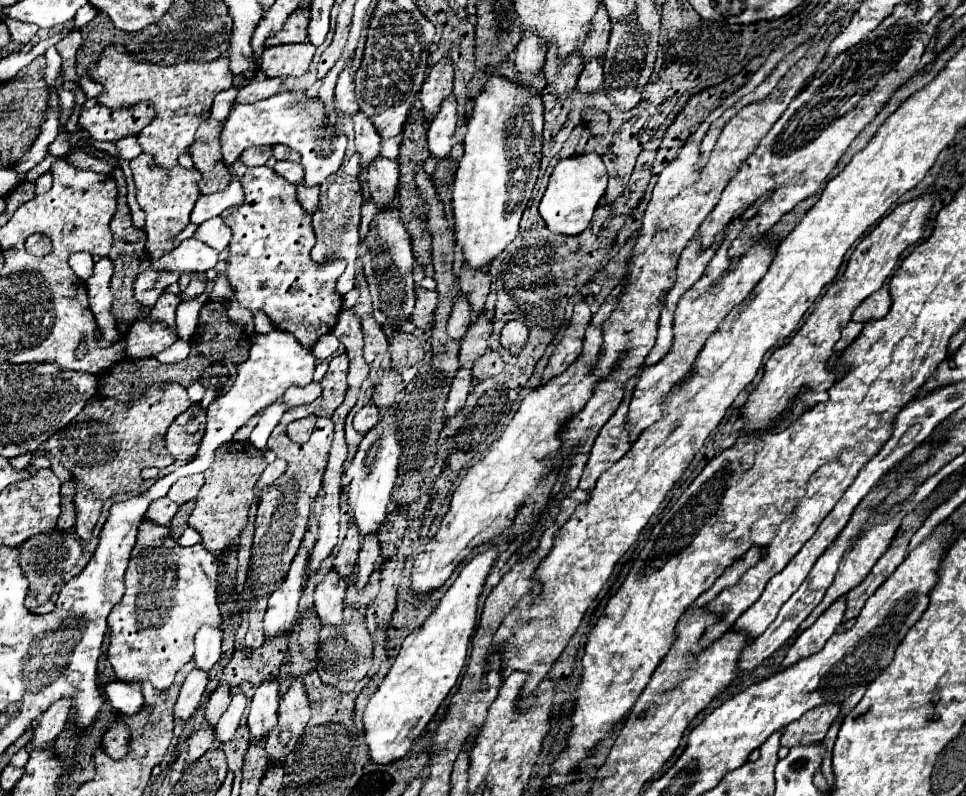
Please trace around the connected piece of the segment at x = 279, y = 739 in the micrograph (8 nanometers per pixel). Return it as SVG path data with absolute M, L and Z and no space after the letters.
M302 681L294 685L280 699L278 723L266 739L266 751L270 763L280 763L280 743L297 743L304 733L304 727L310 719L310 701Z

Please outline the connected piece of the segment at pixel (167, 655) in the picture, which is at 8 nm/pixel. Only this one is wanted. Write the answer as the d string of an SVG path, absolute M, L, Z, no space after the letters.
M148 519L140 523L138 543L132 551L130 565L126 569L126 593L122 601L112 609L108 617L110 625L110 649L108 661L112 663L116 675L124 683L144 683L150 681L156 689L164 691L172 685L176 673L194 655L194 635L204 623L220 625L220 611L216 601L216 577L218 561L204 549L204 545L182 547L170 537L170 529L162 525L152 525Z

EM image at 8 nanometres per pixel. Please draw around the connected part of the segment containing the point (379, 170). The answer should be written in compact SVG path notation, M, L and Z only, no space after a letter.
M378 155L366 169L366 179L370 195L376 201L378 209L396 203L396 185L398 185L398 161Z

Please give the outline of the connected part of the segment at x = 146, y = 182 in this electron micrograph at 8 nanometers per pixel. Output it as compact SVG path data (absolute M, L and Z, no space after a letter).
M142 153L140 157L130 161L130 169L136 183L136 199L140 209L146 213L146 253L152 261L160 259L162 255L170 253L174 249L174 243L170 239L176 239L176 235L190 223L190 213L194 209L196 197L200 197L198 183L200 183L200 171L198 169L186 169L176 165L174 169L162 169L154 163L152 155Z

